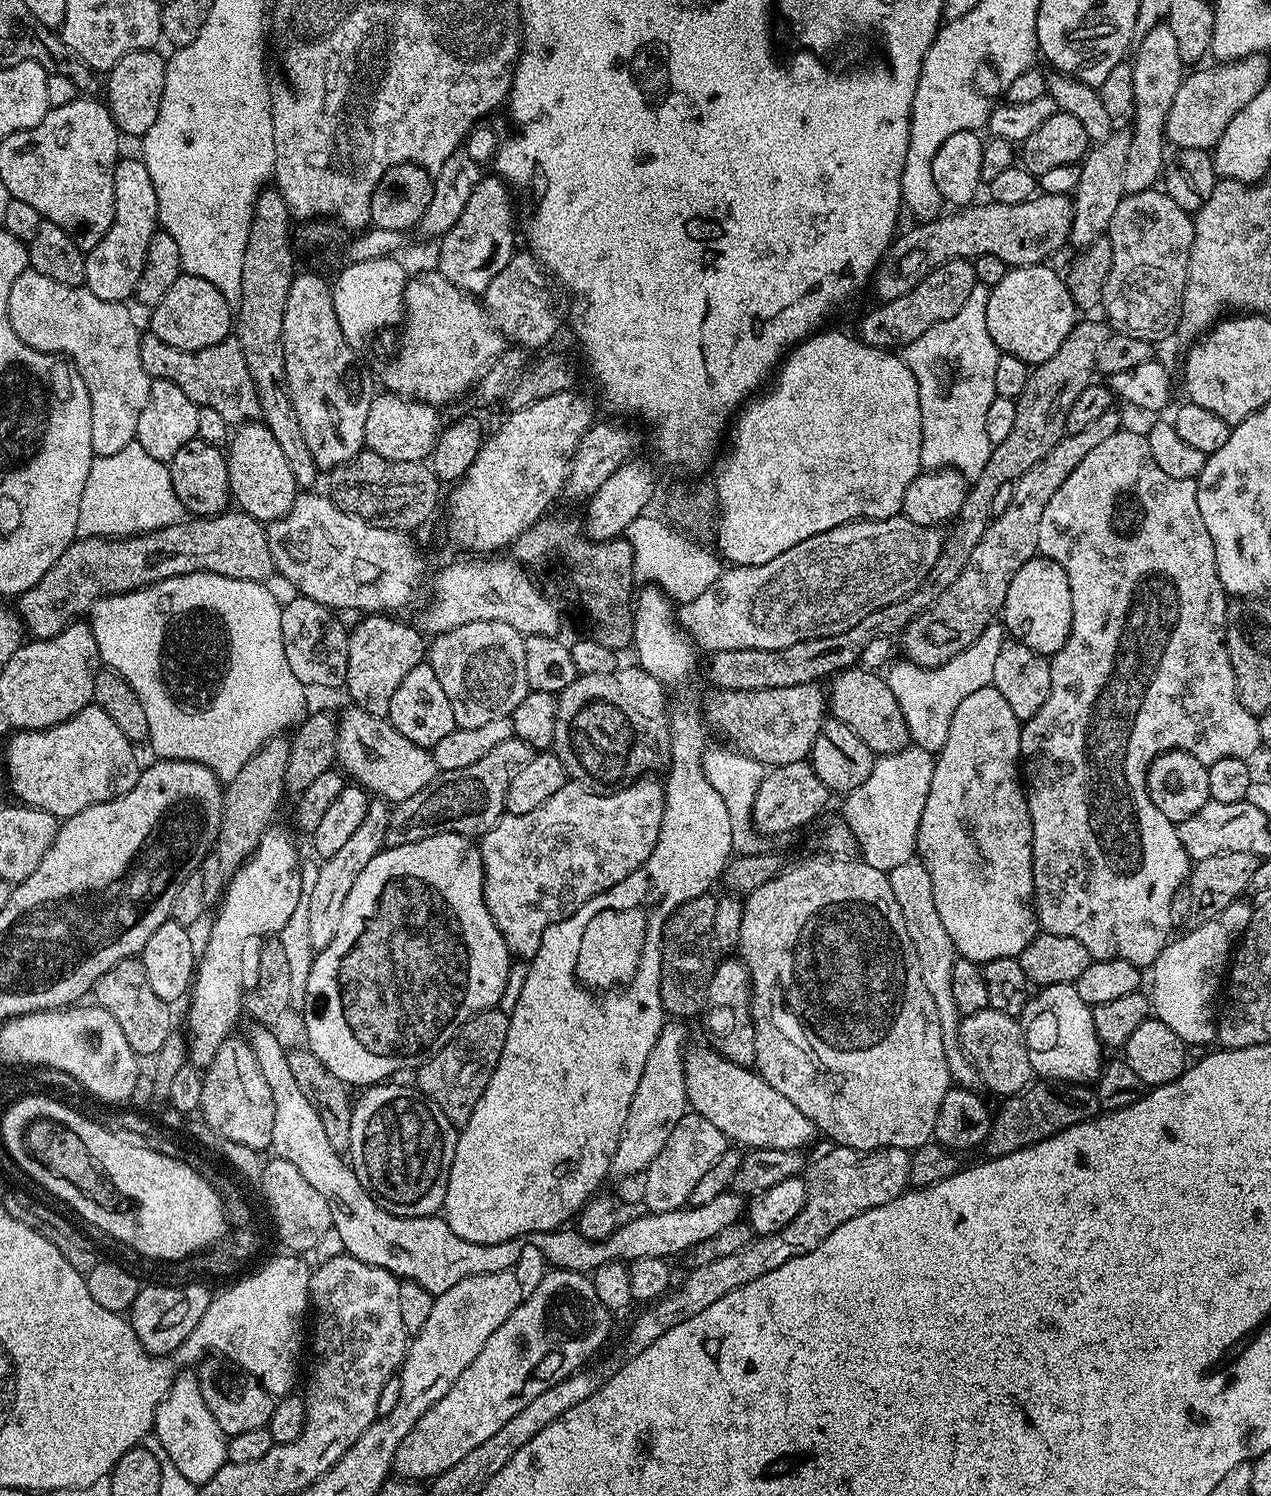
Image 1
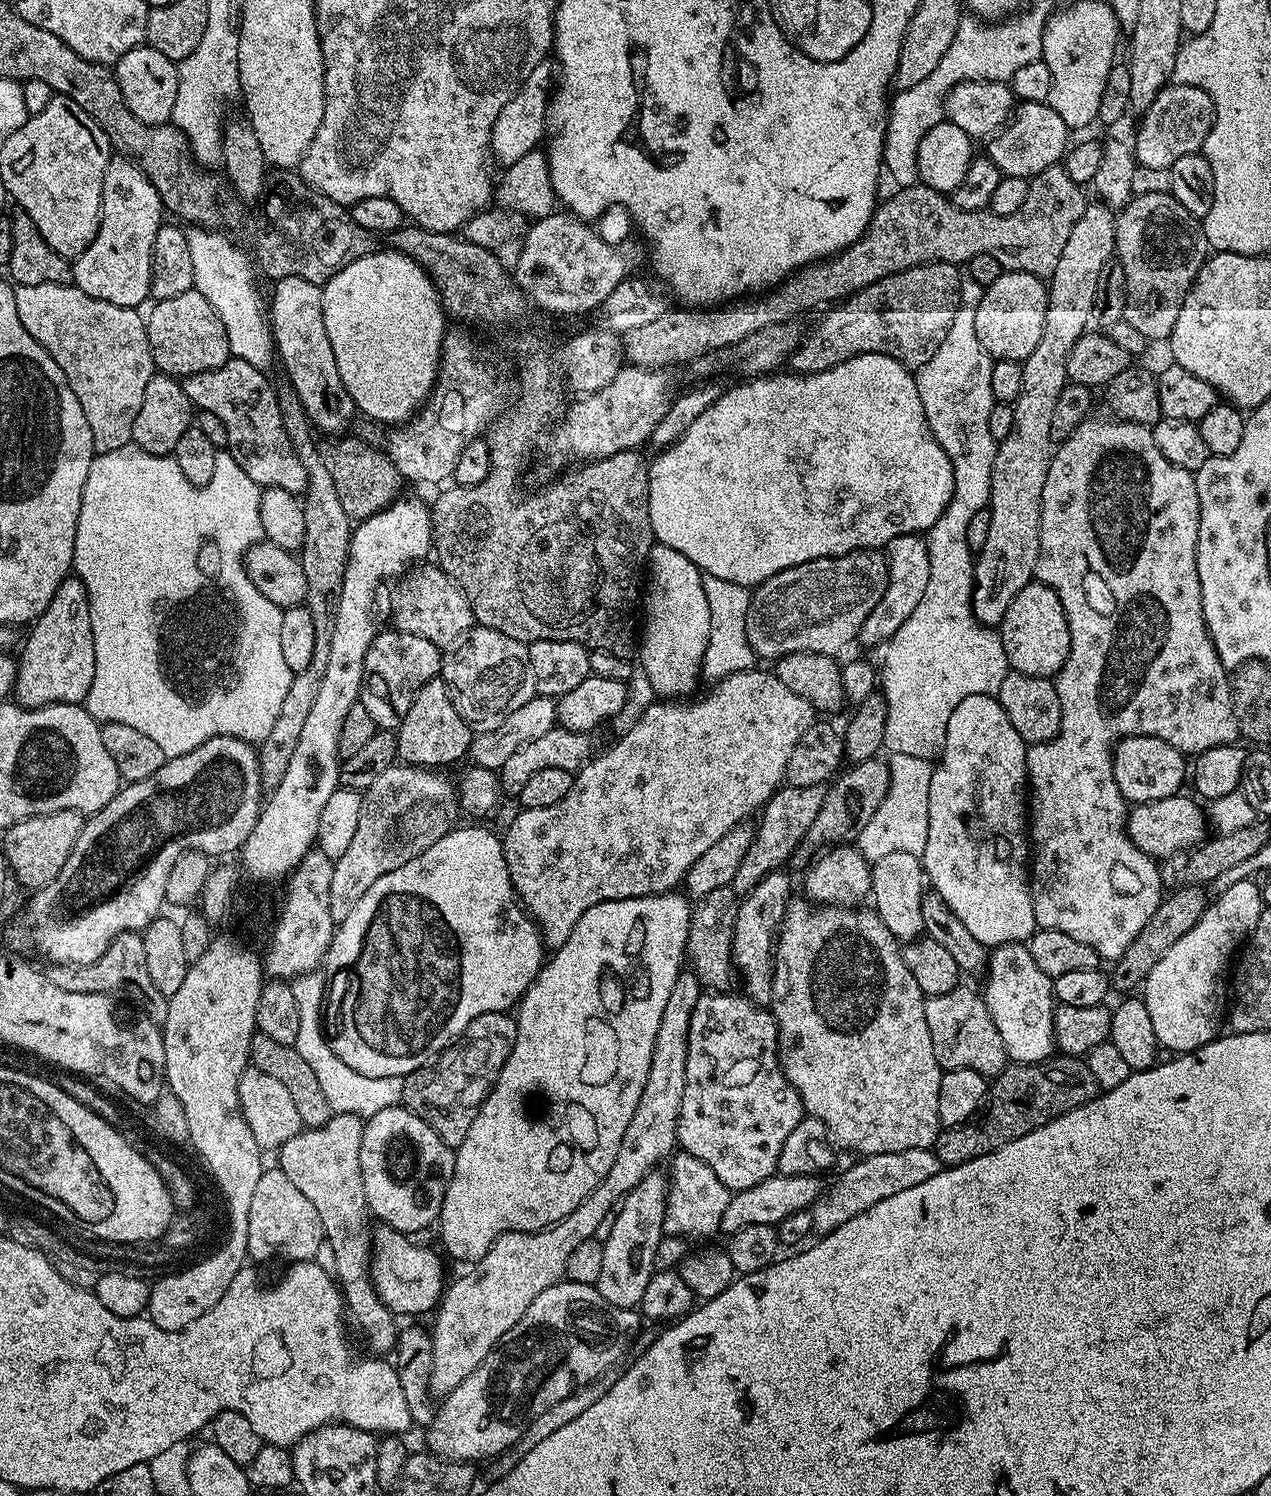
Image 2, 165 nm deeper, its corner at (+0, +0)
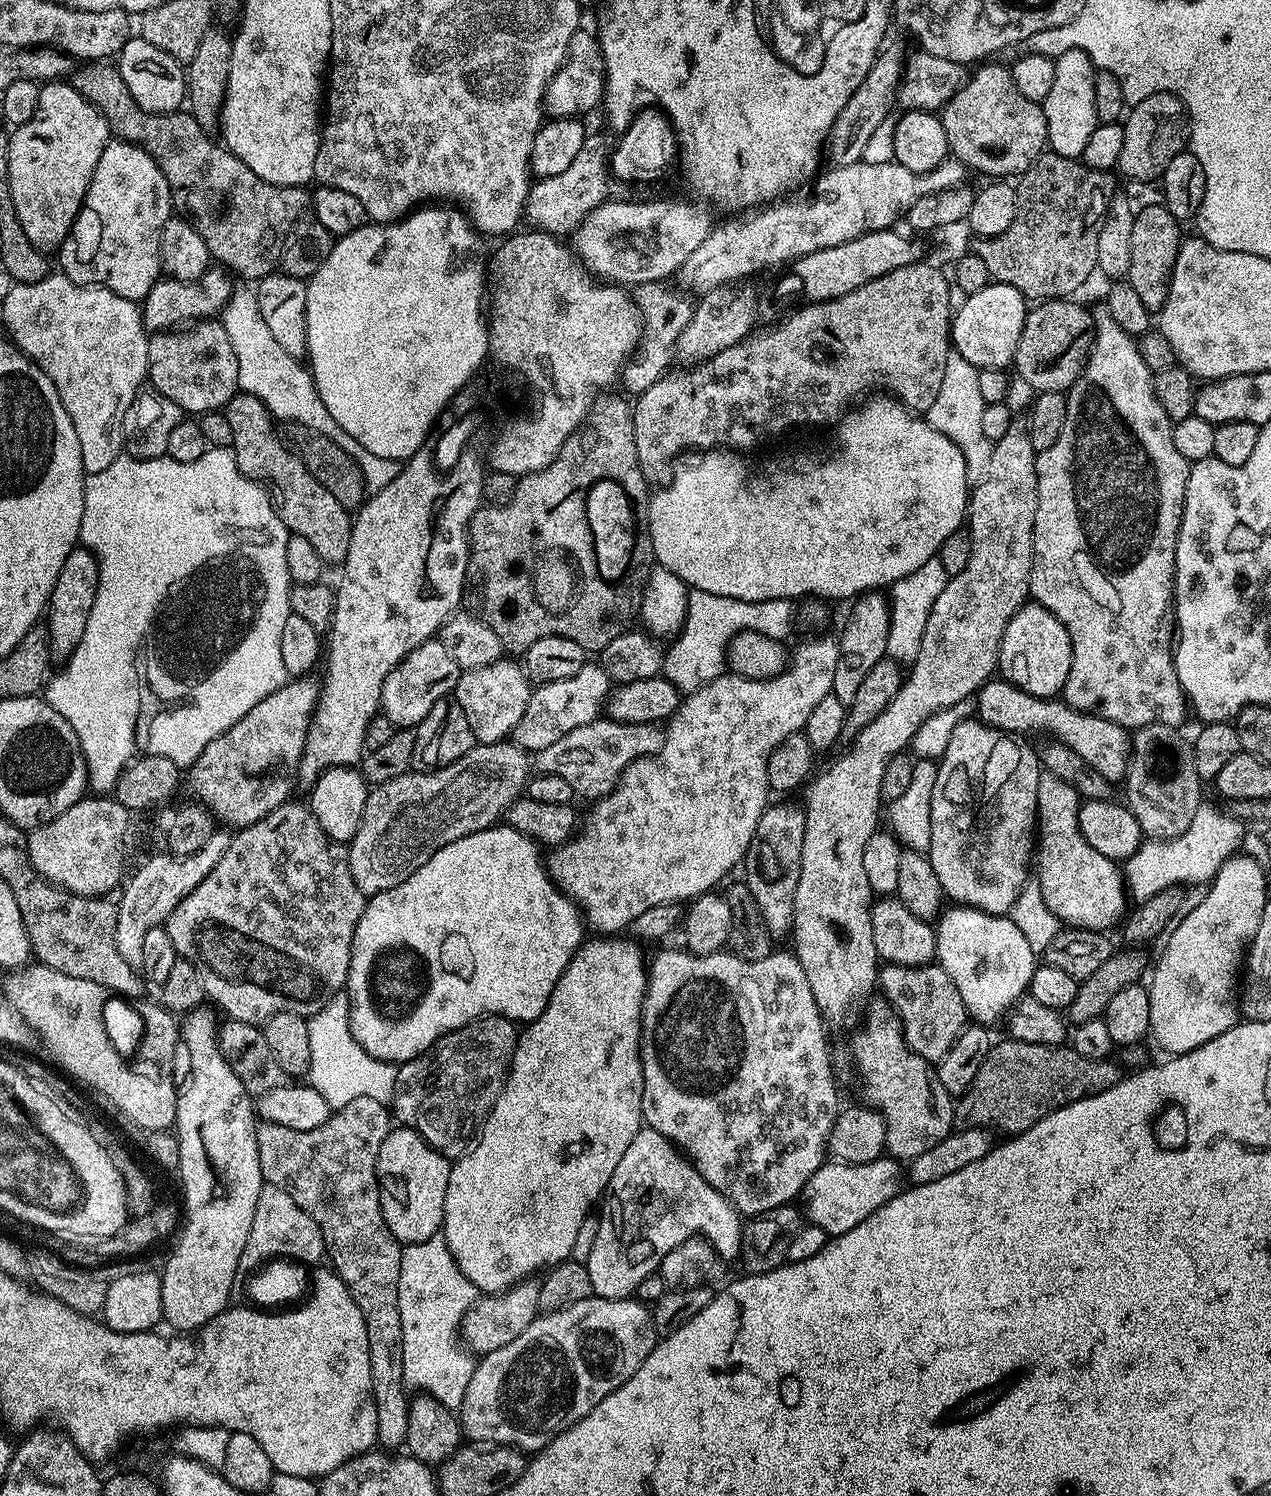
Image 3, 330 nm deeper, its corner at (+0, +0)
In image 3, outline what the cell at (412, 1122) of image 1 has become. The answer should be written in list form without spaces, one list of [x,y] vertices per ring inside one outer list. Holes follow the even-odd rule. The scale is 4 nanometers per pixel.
[[[396,1126],[386,1134],[386,1142],[382,1142],[382,1150],[378,1150],[376,1181],[380,1187],[382,1218],[386,1218],[386,1226],[390,1226],[390,1234],[394,1234],[394,1238],[399,1240],[401,1245],[425,1242],[443,1229],[446,1186],[451,1169],[449,1157],[442,1155],[441,1152],[435,1152],[414,1129]]]

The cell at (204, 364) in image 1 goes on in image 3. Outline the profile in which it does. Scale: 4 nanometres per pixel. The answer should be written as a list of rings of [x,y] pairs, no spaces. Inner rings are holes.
[[[237,391],[226,406],[226,415],[234,429],[230,450],[236,456],[241,474],[267,492],[278,518],[282,518],[289,533],[306,538],[325,565],[343,565],[346,550],[350,550],[352,533],[353,517],[349,509],[344,508],[342,502],[338,502],[338,498],[334,498],[334,494],[330,494],[330,490],[310,474],[310,470],[306,470],[300,457],[282,439],[281,433],[280,436],[276,433],[277,421],[261,400],[255,400],[249,392]]]

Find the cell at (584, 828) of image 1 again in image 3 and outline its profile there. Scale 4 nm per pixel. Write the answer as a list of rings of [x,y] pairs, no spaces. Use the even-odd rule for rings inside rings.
[[[835,635],[816,636],[813,640],[804,640],[790,656],[790,663],[782,674],[778,674],[773,680],[748,680],[745,676],[725,674],[714,678],[706,686],[702,686],[697,692],[689,692],[681,699],[680,705],[674,710],[674,714],[668,717],[663,725],[664,741],[660,751],[654,756],[643,756],[632,763],[622,773],[616,789],[608,796],[601,796],[591,805],[588,817],[583,817],[576,835],[570,837],[565,844],[555,845],[552,852],[547,853],[546,864],[550,869],[552,881],[565,896],[572,897],[578,905],[587,927],[592,928],[596,934],[620,934],[628,930],[640,914],[654,906],[663,904],[675,904],[677,902],[691,902],[704,892],[713,891],[716,883],[731,870],[739,865],[748,855],[748,847],[754,838],[754,830],[758,826],[758,818],[762,818],[764,809],[770,803],[770,789],[768,787],[768,763],[770,756],[774,754],[776,747],[790,734],[801,731],[805,727],[808,717],[814,711],[814,706],[827,695],[832,694],[834,686],[834,670],[838,667],[838,654],[840,646]]]

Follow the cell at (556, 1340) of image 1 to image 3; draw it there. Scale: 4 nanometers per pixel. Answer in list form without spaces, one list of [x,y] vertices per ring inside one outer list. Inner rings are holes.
[[[593,1294],[556,1311],[545,1311],[537,1315],[536,1320],[514,1338],[514,1342],[506,1342],[506,1346],[479,1357],[458,1409],[463,1435],[480,1446],[508,1444],[535,1454],[555,1436],[574,1426],[574,1422],[590,1414],[606,1394],[618,1390],[618,1386],[622,1386],[622,1382],[646,1362],[657,1339],[651,1311],[636,1298],[607,1300]]]

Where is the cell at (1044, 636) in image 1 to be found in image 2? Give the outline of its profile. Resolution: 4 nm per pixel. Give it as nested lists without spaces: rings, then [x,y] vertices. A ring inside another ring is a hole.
[[[1039,582],[1027,584],[1022,590],[1018,590],[998,631],[1002,638],[1002,650],[1006,650],[1008,667],[1013,672],[1052,678],[1062,670],[1070,654],[1070,630],[1062,602],[1058,594],[1050,590],[1050,586]]]

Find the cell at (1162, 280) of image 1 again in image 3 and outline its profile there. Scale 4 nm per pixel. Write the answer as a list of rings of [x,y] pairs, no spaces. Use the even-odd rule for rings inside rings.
[[[1163,203],[1148,204],[1136,213],[1134,231],[1130,234],[1130,270],[1126,283],[1134,286],[1134,291],[1141,296],[1147,308],[1159,310],[1164,307],[1172,282],[1174,262],[1182,243],[1180,228],[1181,221],[1176,220]]]

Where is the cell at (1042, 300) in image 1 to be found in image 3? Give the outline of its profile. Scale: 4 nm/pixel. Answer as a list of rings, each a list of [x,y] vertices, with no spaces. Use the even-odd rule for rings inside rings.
[[[999,282],[987,284],[978,294],[967,297],[964,305],[955,309],[952,317],[952,331],[950,333],[950,344],[955,353],[974,367],[981,368],[1003,368],[1007,369],[1015,361],[1018,342],[1022,338],[1022,326],[1026,322],[1030,311],[1029,301],[1014,286],[1006,286]]]

